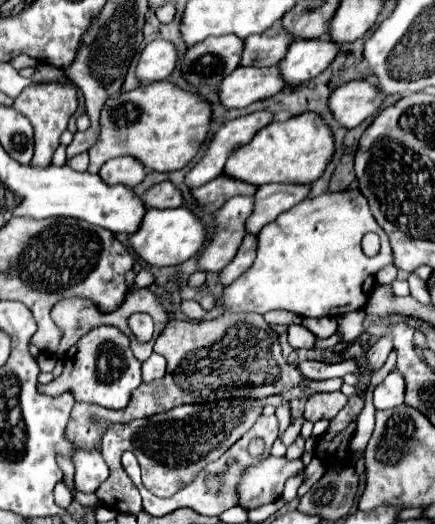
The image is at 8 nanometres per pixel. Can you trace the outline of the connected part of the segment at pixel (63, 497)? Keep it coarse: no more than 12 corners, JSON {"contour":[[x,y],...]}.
{"contour":[[63,482],[55,486],[55,502],[67,508],[73,500]]}

